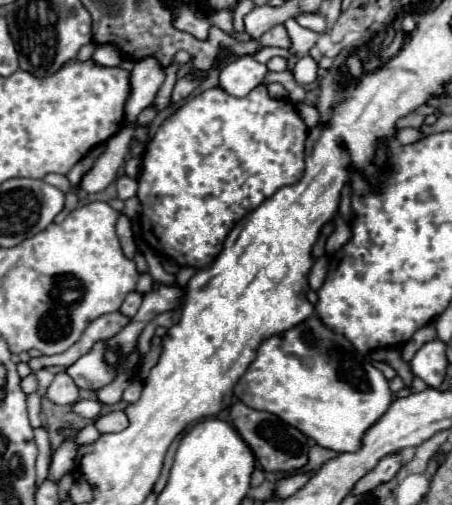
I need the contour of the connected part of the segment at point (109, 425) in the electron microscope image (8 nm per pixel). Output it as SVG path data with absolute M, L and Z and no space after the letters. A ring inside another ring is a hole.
M114 411L108 415L100 415L96 419L96 427L100 433L116 433L116 431L124 431L130 425L128 417L124 411Z

